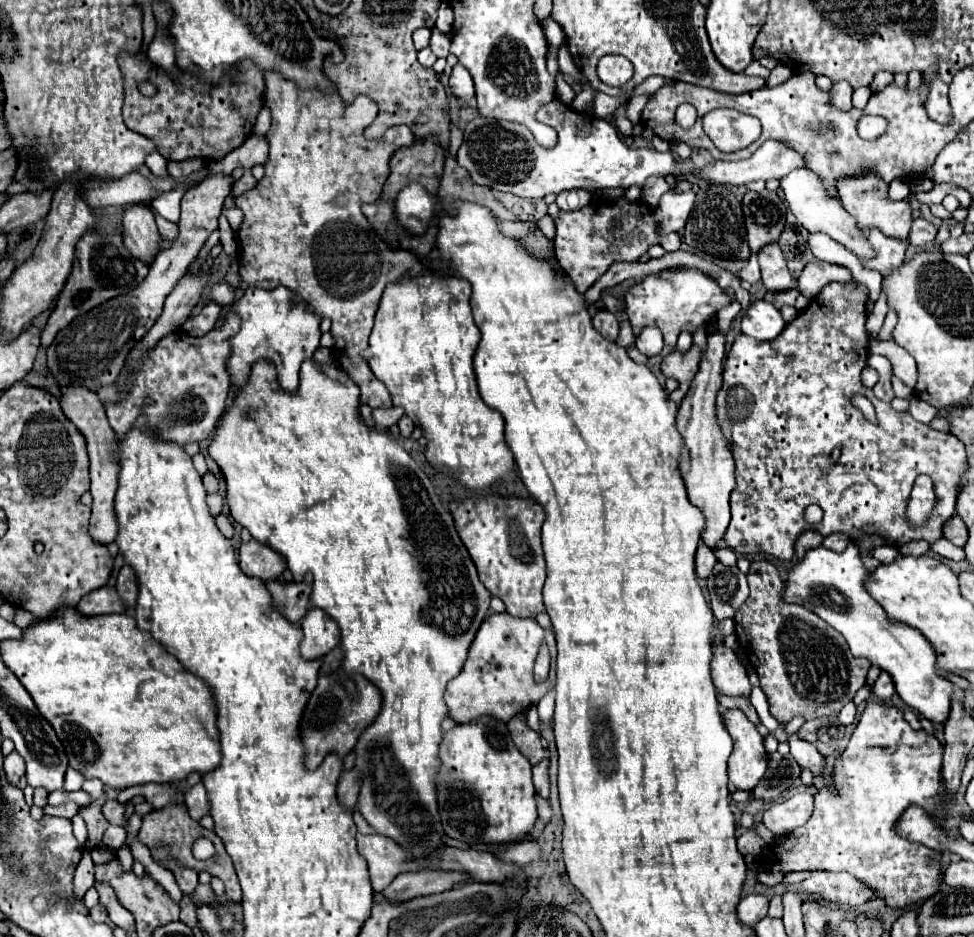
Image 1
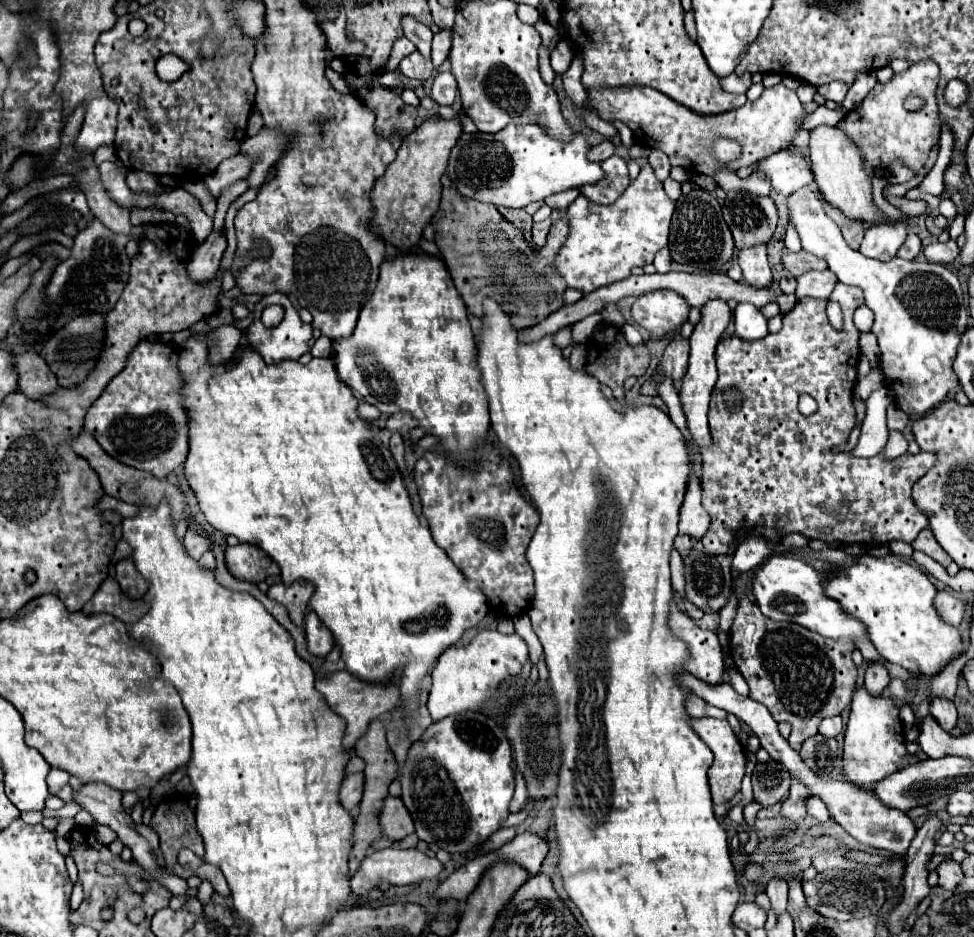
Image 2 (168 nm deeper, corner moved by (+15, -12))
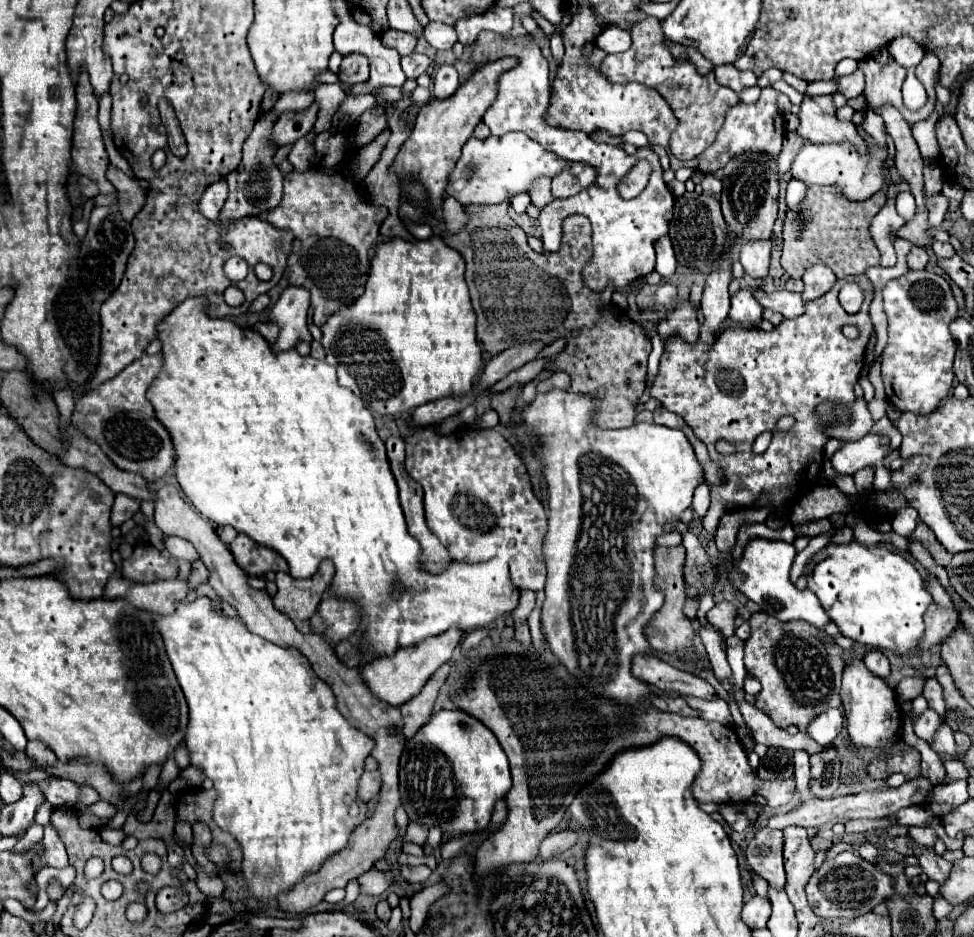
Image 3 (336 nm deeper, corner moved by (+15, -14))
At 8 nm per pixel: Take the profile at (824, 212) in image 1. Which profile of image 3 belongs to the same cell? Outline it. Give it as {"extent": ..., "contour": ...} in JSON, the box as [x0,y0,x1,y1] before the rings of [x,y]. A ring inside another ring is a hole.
{"extent":[882,271,958,415],"contour":[[[908,271],[904,277],[890,281],[882,289],[882,297],[884,297],[884,311],[888,315],[888,345],[882,353],[882,379],[886,385],[886,397],[900,411],[928,415],[936,411],[940,403],[948,397],[954,381],[952,361],[956,353],[956,343],[948,331],[948,323],[958,317],[958,307],[952,297],[950,285],[936,273]]]}

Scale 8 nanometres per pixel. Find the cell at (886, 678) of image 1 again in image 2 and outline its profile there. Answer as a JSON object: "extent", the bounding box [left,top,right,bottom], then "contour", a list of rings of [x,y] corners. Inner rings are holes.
{"extent":[864,663,890,697],"contour":[[[872,663],[868,669],[866,669],[866,677],[864,677],[864,687],[868,689],[870,695],[878,697],[882,695],[882,691],[886,689],[886,685],[890,683],[890,677],[888,677],[888,671],[880,665],[880,663]]]}

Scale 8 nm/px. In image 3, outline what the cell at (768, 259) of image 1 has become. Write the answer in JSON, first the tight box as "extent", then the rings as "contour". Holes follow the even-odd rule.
{"extent":[740,241,770,279],"contour":[[[746,241],[740,249],[740,263],[744,265],[746,273],[754,279],[764,279],[768,275],[770,265],[770,241]]]}

